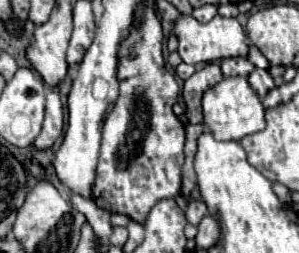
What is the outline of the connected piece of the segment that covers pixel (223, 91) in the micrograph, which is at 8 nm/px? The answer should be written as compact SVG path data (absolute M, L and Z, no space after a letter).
M224 77L202 97L204 125L218 141L240 141L242 137L264 129L264 107L256 91L244 77Z

